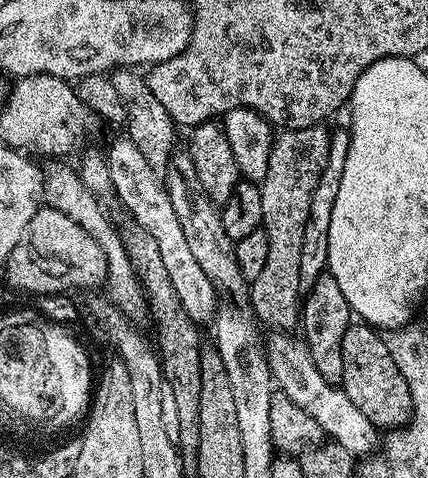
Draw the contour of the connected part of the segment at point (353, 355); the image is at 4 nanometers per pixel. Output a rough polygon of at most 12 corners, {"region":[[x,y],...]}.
{"region":[[363,321],[342,336],[342,388],[377,429],[412,417],[406,377]]}

